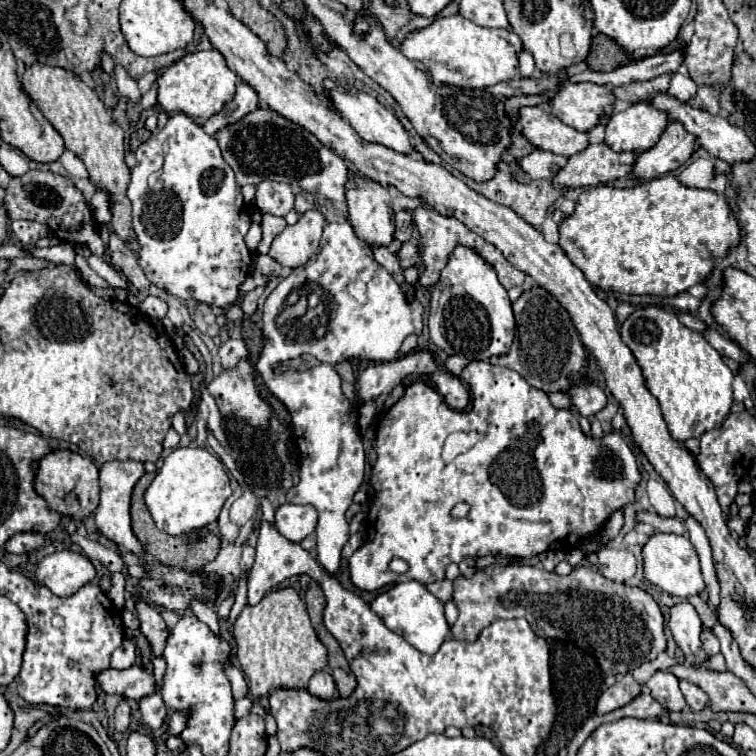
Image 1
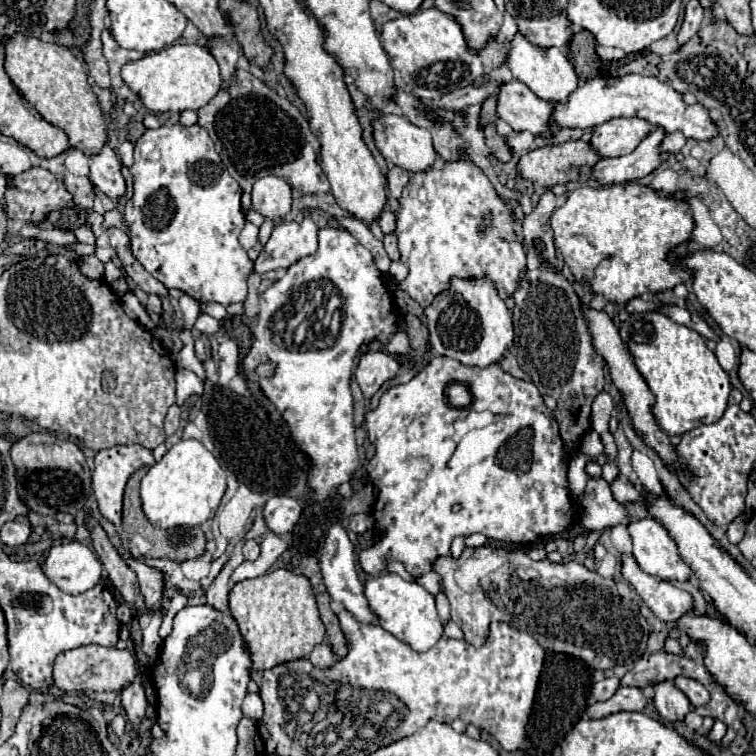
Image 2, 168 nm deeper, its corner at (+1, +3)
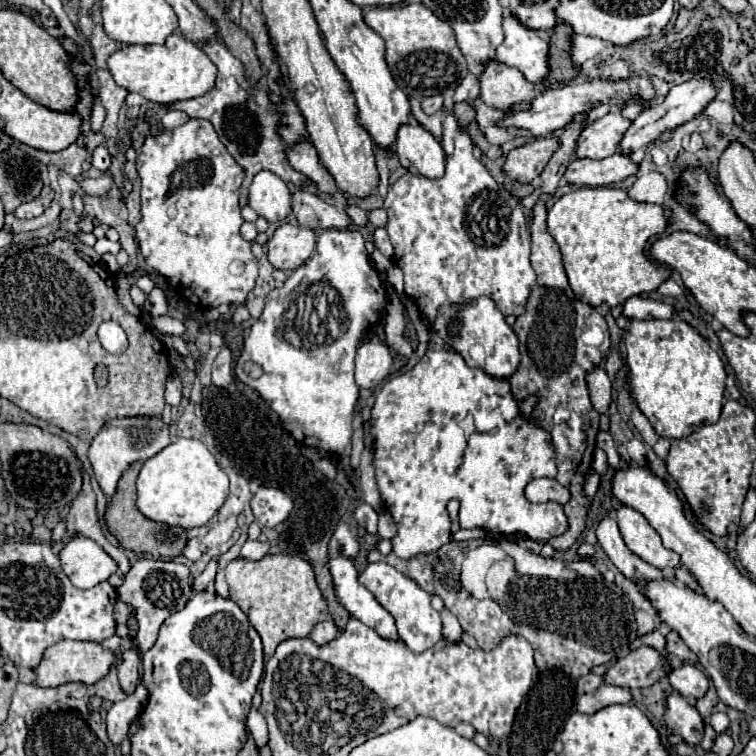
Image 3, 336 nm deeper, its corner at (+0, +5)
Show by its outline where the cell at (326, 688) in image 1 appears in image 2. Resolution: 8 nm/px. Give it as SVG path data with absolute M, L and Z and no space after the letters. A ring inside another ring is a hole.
M321 642L321 644L317 644L317 646L313 648L313 652L309 654L309 660L311 660L315 666L319 666L319 668L329 668L331 664L335 664L337 656L333 654L333 650L331 650L331 646L329 646L327 642Z

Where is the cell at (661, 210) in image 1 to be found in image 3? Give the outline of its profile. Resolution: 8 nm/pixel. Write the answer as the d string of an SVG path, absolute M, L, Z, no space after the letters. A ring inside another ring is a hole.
M578 188L564 194L548 210L548 232L562 252L562 262L574 294L598 306L602 302L616 306L642 292L654 292L662 282L672 276L664 264L646 260L646 242L662 234L670 218L660 204L642 204L628 198L620 188Z

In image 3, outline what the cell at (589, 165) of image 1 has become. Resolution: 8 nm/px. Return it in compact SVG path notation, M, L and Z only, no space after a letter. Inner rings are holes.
M536 138L530 144L514 148L506 156L504 172L518 182L532 182L542 174L548 158L556 152L556 146L560 146L556 138Z

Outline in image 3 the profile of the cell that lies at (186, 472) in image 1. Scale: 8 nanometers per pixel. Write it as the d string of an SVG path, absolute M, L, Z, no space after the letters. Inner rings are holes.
M176 438L170 446L144 462L136 488L136 506L146 518L168 526L196 528L204 526L224 504L228 496L228 476L200 440Z

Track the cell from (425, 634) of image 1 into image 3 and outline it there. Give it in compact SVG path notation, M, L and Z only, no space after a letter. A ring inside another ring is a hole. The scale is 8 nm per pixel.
M386 562L368 564L360 574L360 582L374 594L374 598L394 616L398 636L406 642L412 652L424 652L442 640L442 622L440 614L430 606L430 594L424 592L412 578L398 572L394 566Z

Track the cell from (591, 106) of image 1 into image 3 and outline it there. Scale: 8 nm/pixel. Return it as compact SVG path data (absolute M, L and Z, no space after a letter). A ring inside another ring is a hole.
M514 16L504 18L504 42L496 50L496 60L518 68L538 90L548 76L548 36L522 26Z

